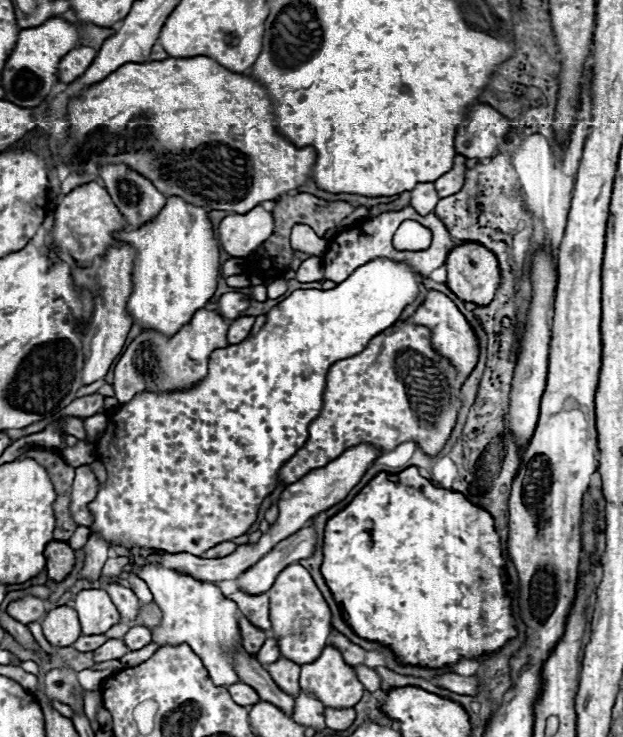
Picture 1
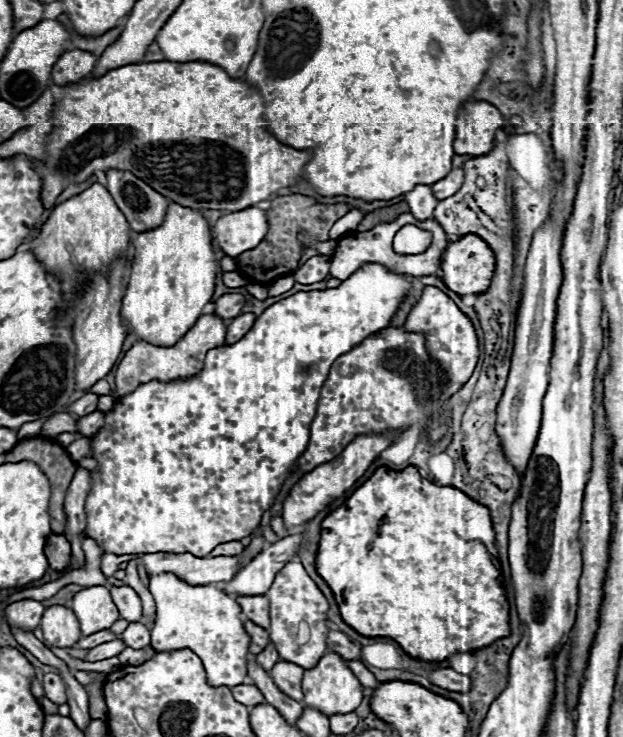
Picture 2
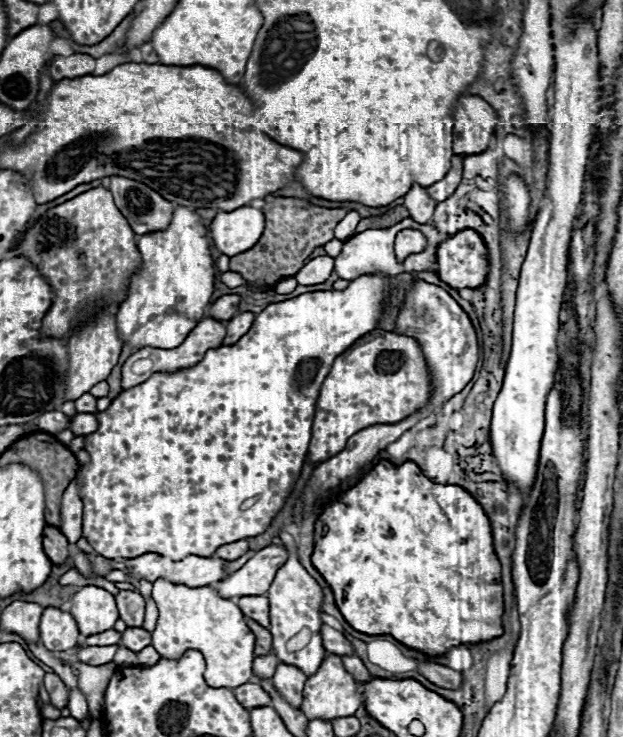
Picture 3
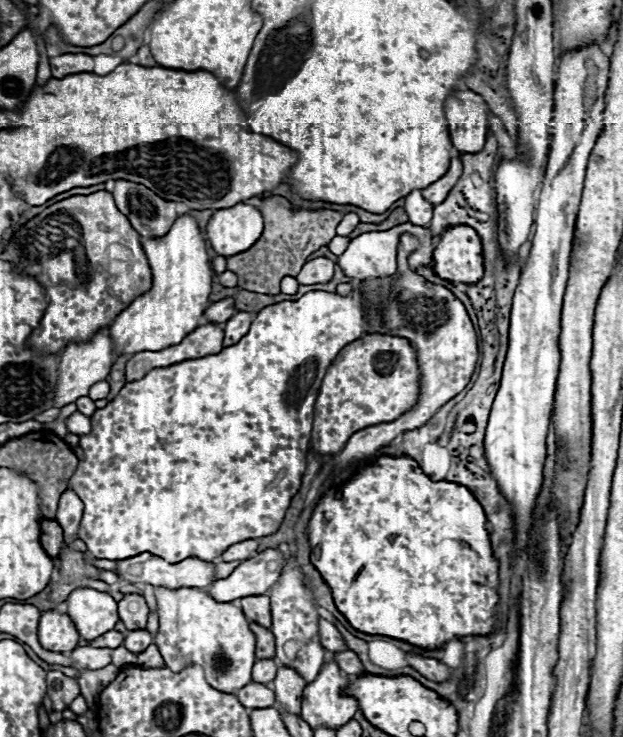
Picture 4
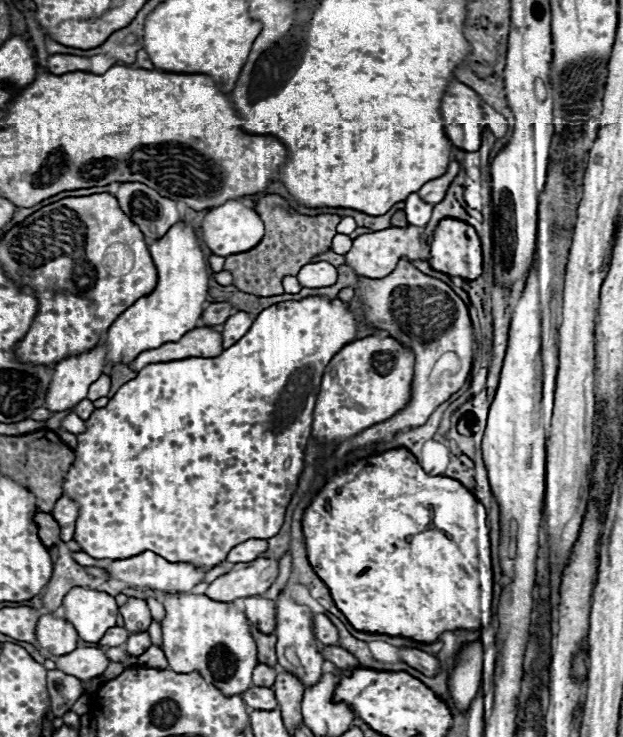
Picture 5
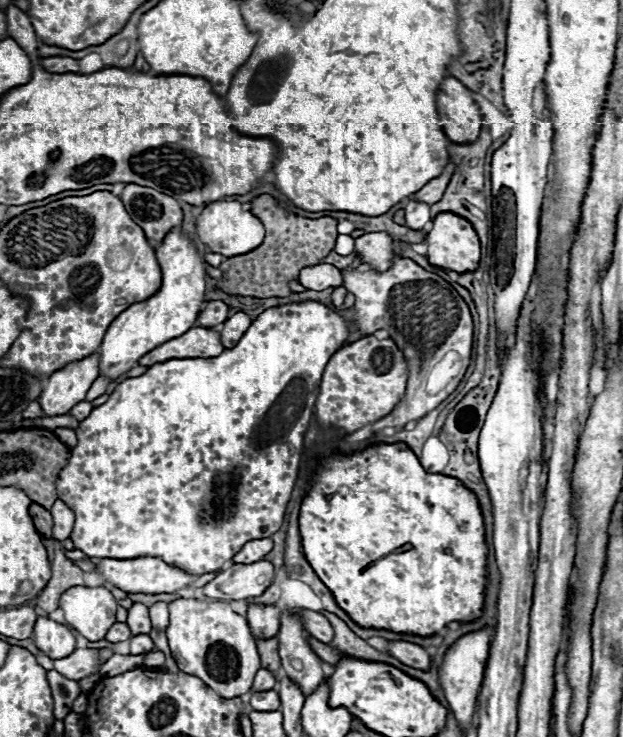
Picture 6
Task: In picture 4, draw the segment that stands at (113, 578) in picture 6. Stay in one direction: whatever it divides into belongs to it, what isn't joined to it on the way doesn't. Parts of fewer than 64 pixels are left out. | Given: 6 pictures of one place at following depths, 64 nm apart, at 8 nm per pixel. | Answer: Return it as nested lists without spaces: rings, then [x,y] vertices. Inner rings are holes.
[[[150,552],[118,560],[114,572],[130,584],[152,584],[170,590],[204,588],[214,580],[214,564],[210,562],[186,558],[182,562],[168,564],[166,560]]]

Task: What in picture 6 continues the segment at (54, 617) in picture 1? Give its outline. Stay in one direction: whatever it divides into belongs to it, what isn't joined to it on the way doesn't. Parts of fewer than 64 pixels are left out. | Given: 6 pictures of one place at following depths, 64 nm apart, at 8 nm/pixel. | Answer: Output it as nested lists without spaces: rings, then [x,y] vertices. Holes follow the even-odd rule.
[[[40,616],[34,626],[34,644],[52,660],[66,658],[76,648],[76,638],[72,636],[70,628],[50,618]]]

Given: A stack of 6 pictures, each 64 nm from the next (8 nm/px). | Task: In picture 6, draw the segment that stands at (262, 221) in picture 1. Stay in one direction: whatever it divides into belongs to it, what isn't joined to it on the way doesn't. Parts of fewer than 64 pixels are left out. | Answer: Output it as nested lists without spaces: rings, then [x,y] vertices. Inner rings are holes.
[[[218,200],[218,202],[208,204],[202,210],[202,214],[198,216],[196,230],[198,230],[198,238],[214,254],[222,254],[226,258],[248,254],[250,250],[258,248],[262,244],[262,240],[264,240],[264,226],[262,226],[262,222],[258,222],[258,218],[254,218],[254,214],[250,214],[250,210],[244,210],[240,202]]]

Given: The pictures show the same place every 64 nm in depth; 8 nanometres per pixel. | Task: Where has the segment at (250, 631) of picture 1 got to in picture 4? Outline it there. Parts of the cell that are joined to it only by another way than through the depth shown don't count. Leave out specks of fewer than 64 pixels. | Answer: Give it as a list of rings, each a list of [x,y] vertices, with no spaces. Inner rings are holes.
[[[256,622],[250,624],[250,630],[256,634],[256,658],[270,660],[274,658],[274,634],[270,630],[262,630]]]

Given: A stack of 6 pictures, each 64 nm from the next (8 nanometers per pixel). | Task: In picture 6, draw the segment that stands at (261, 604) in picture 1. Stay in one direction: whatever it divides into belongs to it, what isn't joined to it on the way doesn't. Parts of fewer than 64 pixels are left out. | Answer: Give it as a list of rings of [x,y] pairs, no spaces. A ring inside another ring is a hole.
[[[250,604],[248,608],[248,624],[252,628],[254,638],[274,638],[280,630],[280,612],[276,606],[258,606]]]

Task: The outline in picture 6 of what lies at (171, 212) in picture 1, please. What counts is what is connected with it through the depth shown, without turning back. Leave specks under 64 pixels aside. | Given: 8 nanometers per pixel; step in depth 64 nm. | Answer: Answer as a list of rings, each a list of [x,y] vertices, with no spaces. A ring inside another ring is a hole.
[[[172,230],[156,248],[156,258],[162,268],[162,288],[148,298],[146,302],[132,304],[128,310],[124,310],[108,328],[102,346],[98,350],[100,354],[100,376],[108,378],[110,382],[118,380],[126,372],[130,372],[134,366],[138,366],[138,360],[148,354],[150,350],[158,348],[160,344],[174,340],[182,334],[186,334],[204,302],[204,290],[206,290],[206,270],[204,260],[198,256],[194,244],[186,234],[180,230]]]

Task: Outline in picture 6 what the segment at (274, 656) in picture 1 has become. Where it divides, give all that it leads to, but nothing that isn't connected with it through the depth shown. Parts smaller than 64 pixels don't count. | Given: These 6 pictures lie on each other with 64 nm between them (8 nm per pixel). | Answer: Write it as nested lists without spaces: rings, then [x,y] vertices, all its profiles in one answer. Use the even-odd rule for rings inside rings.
[[[262,668],[262,670],[258,670],[258,674],[256,674],[256,678],[254,678],[254,686],[252,686],[252,690],[254,690],[254,692],[272,690],[274,684],[276,684],[276,678],[274,678],[266,668]]]

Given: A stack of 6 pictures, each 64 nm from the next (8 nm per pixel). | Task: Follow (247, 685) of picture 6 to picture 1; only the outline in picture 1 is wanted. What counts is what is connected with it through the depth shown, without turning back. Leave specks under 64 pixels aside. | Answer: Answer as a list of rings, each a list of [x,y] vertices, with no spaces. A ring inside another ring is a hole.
[[[128,564],[124,567],[125,572],[130,570],[148,584],[150,592],[154,594],[154,602],[162,610],[162,622],[152,630],[152,642],[160,648],[188,644],[200,656],[216,686],[232,686],[240,682],[234,670],[236,648],[242,646],[236,602],[226,598],[216,584],[198,582],[178,570],[162,568],[158,564],[144,564],[142,568]]]

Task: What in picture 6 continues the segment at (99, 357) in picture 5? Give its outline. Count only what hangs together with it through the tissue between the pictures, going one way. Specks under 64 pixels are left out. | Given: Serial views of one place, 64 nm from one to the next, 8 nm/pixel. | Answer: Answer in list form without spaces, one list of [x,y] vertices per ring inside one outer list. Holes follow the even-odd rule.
[[[98,354],[86,356],[62,370],[56,370],[38,398],[46,416],[68,414],[72,406],[86,398],[88,388],[98,378]]]

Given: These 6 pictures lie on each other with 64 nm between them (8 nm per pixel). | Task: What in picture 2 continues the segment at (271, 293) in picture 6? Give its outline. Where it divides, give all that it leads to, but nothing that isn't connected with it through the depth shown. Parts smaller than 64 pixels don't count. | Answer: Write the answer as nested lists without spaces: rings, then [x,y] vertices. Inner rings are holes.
[[[292,194],[292,196],[278,196],[272,200],[272,206],[266,210],[268,216],[268,234],[266,238],[252,250],[236,256],[236,270],[244,274],[248,280],[256,284],[270,284],[280,276],[292,274],[298,268],[298,262],[302,258],[302,252],[306,246],[298,240],[298,234],[304,230],[310,238],[316,238],[318,242],[330,240],[330,228],[334,226],[336,220],[340,220],[346,212],[350,212],[348,204],[336,204],[336,206],[326,206],[326,204],[316,204],[314,200]]]

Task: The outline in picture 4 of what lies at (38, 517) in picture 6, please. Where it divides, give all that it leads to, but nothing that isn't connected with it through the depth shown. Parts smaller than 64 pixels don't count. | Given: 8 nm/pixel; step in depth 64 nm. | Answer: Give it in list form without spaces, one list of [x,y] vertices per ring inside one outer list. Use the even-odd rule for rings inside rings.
[[[40,518],[40,528],[42,528],[40,542],[42,542],[44,550],[46,550],[50,556],[58,556],[58,554],[60,554],[60,548],[64,546],[62,528],[58,526],[56,520],[48,520],[48,518]]]

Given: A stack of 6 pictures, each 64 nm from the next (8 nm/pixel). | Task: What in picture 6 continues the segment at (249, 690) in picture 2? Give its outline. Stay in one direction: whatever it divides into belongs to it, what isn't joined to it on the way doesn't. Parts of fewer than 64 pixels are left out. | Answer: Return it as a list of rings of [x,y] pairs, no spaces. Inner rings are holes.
[[[266,690],[262,694],[254,694],[252,692],[250,704],[258,712],[272,712],[272,710],[278,710],[280,708],[280,698],[278,698],[278,692],[276,690]]]

